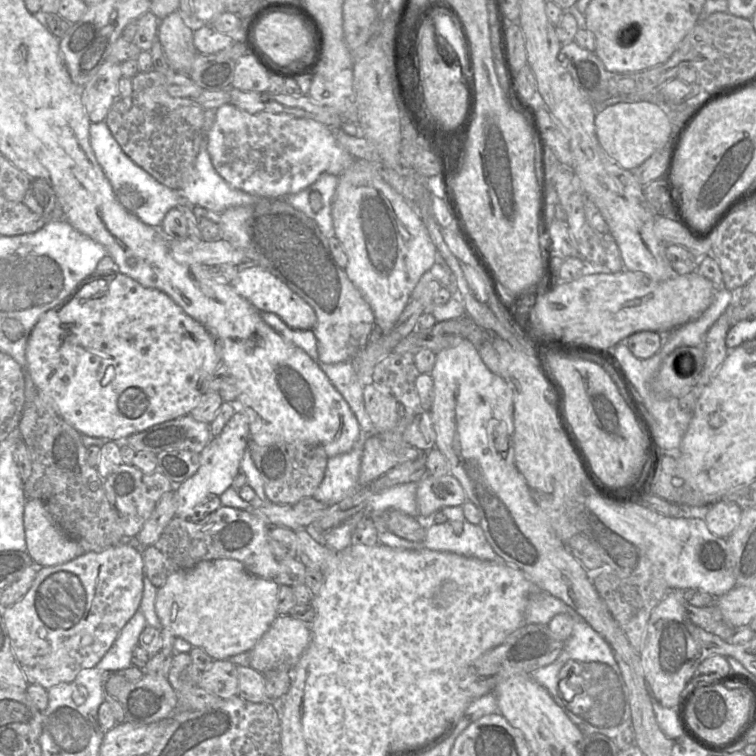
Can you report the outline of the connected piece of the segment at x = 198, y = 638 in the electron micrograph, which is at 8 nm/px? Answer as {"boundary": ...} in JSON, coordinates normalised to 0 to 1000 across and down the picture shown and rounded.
{"boundary":[[[288,738],[271,741],[251,753],[228,758],[220,771],[209,778],[205,808],[216,831],[231,843],[267,857],[282,873],[299,873],[306,868],[329,861],[353,835],[366,816],[366,787],[369,774],[329,758],[312,739]]]}

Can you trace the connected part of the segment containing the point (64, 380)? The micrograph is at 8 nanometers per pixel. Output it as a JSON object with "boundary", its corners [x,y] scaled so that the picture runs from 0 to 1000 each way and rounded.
{"boundary":[[[126,358],[107,372],[95,386],[73,406],[61,411],[42,435],[33,463],[36,491],[46,512],[63,524],[74,542],[107,574],[163,582],[168,577],[196,567],[233,552],[249,549],[271,521],[270,504],[291,483],[288,454],[263,426],[257,423],[224,390],[204,381],[193,381],[157,358]]]}

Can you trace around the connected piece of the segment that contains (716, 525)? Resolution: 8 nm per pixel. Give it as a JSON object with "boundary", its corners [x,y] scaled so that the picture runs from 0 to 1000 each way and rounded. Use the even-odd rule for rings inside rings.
{"boundary":[[[952,661],[931,675],[930,687],[942,706],[960,713],[978,694],[980,679],[975,667]]]}

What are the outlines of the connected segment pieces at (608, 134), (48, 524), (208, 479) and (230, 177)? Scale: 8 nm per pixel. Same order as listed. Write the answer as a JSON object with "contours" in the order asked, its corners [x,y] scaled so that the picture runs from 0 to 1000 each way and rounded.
{"contours":[[[[857,134],[820,135],[803,140],[787,155],[787,173],[799,200],[816,216],[837,225],[886,184],[888,164],[880,147]]],[[[34,661],[30,689],[36,730],[48,747],[74,749],[112,731],[99,714],[77,697],[56,661]]],[[[313,542],[294,571],[280,578],[266,597],[263,619],[261,624],[238,640],[231,640],[234,653],[233,683],[247,687],[255,672],[263,668],[274,656],[291,656],[303,646],[315,626],[317,626],[317,610],[331,586],[329,557],[325,548]]],[[[298,138],[284,146],[274,198],[286,228],[302,245],[364,265],[405,250],[427,229],[448,233],[472,213],[448,192],[440,172],[413,157],[354,148],[331,151]]]]}

